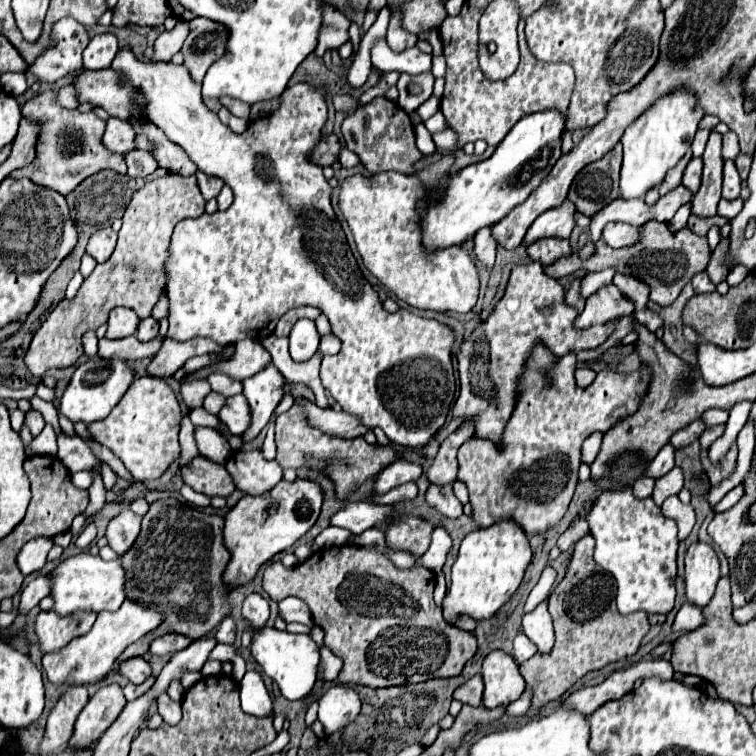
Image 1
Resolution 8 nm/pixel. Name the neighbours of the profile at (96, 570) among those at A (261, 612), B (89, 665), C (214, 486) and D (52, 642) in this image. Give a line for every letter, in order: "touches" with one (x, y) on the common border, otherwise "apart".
A: apart
B: touches (115, 610)
C: apart
D: touches (73, 611)

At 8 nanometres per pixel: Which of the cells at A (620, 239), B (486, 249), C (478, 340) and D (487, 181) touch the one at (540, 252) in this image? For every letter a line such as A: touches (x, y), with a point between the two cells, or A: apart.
A: apart
B: apart
C: touches (538, 261)
D: apart

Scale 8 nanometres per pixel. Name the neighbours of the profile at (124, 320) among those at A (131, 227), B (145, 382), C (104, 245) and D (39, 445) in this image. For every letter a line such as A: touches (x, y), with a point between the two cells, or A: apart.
A: touches (123, 307)
B: apart
C: apart
D: apart

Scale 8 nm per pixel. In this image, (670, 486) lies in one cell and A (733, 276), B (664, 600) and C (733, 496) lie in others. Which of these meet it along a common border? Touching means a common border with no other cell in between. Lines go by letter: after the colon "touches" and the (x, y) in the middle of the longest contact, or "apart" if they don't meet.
A: apart
B: touches (655, 502)
C: apart

